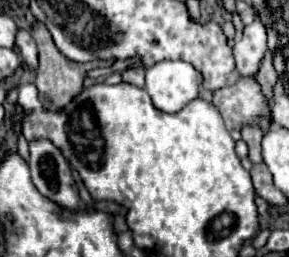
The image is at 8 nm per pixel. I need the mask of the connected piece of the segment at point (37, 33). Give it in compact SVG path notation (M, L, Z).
M36 22L32 26L32 38L36 40L38 44L38 58L40 58L40 64L38 64L38 74L36 74L36 86L38 86L38 92L40 92L40 100L46 108L50 110L62 110L66 104L70 104L70 100L74 96L78 96L78 92L82 90L82 82L84 82L84 76L86 72L90 70L88 64L92 64L92 68L98 68L98 66L110 66L112 62L102 62L102 60L94 60L94 62L86 62L86 64L74 64L72 60L66 60L66 56L62 56L48 32L48 28L42 24L42 22Z

